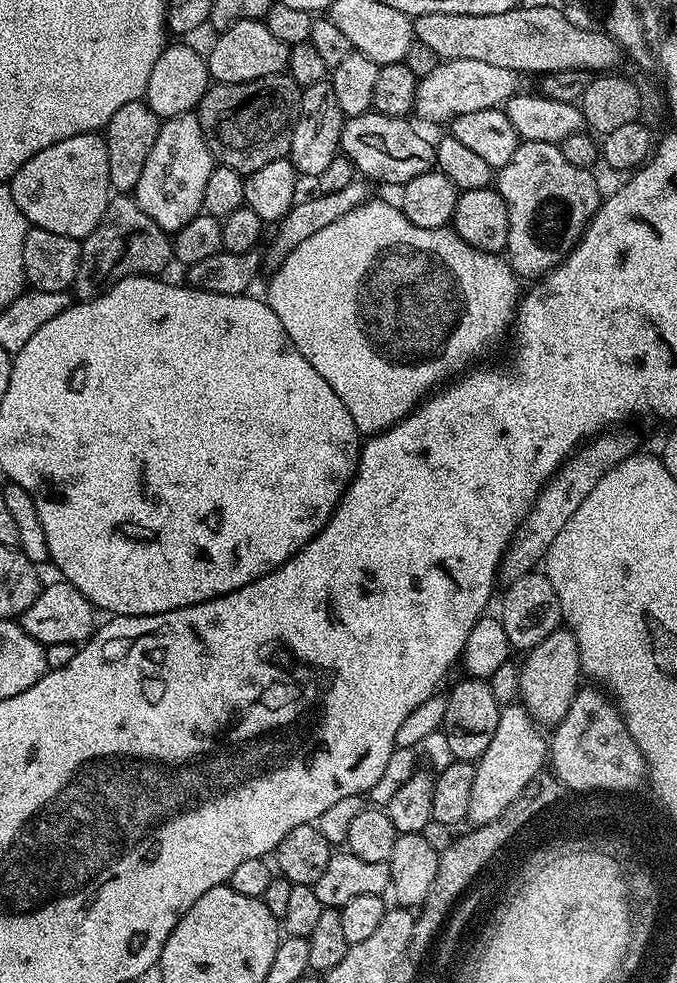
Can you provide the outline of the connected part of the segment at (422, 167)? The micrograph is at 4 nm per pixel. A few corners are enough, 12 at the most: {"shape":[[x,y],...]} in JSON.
{"shape":[[403,115],[344,121],[340,152],[369,182],[403,186],[436,150]]}

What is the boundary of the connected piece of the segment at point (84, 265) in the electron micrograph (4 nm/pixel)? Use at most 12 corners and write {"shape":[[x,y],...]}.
{"shape":[[113,195],[81,243],[77,301],[173,263],[169,233]]}

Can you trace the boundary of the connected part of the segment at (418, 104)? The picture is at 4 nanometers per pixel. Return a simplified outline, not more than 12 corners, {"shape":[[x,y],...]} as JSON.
{"shape":[[488,62],[437,63],[414,112],[445,122],[507,103],[521,73]]}

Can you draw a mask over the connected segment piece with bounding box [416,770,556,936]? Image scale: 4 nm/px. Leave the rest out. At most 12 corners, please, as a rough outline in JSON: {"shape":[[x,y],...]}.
{"shape":[[545,770],[494,822],[457,835],[440,853],[438,878],[419,905],[428,936],[452,896],[492,856],[492,848],[556,796]]}

